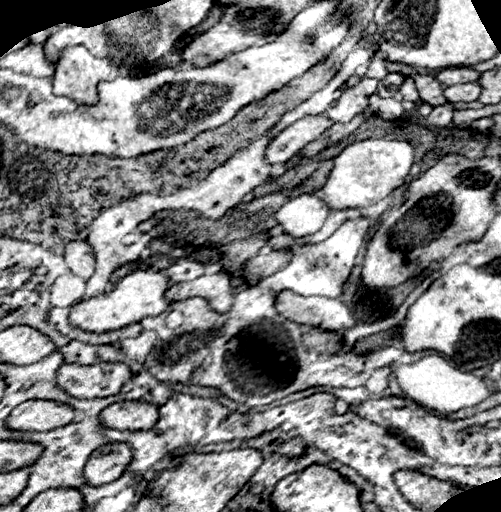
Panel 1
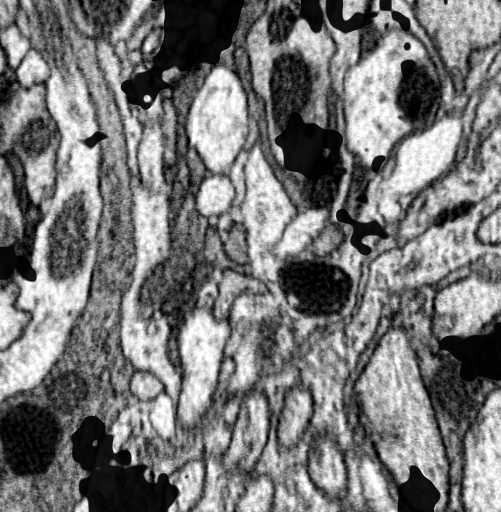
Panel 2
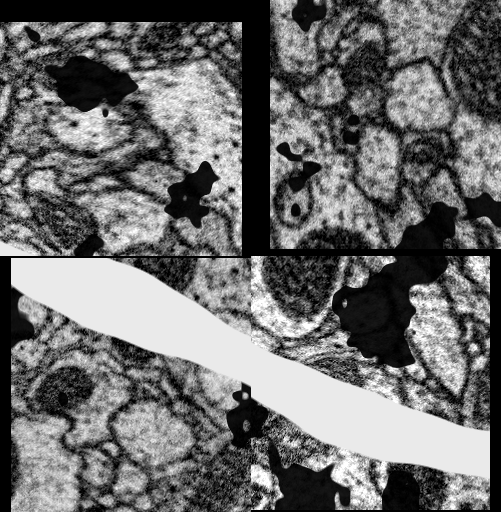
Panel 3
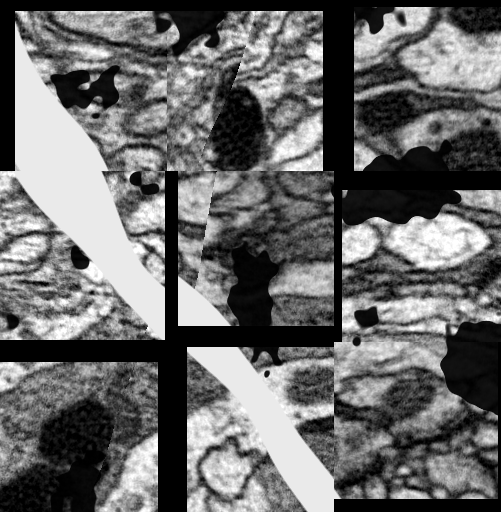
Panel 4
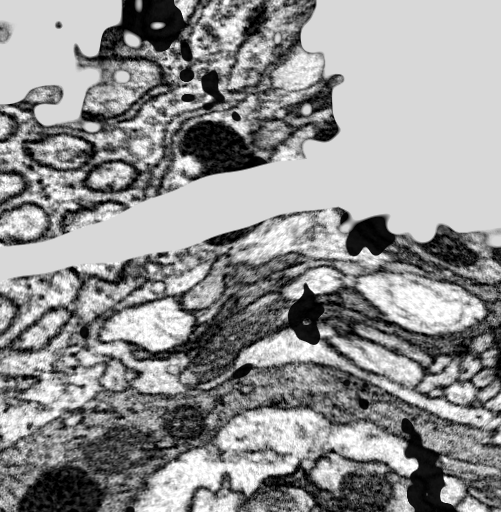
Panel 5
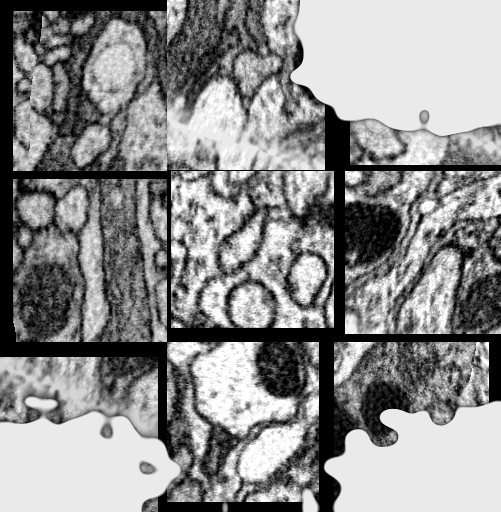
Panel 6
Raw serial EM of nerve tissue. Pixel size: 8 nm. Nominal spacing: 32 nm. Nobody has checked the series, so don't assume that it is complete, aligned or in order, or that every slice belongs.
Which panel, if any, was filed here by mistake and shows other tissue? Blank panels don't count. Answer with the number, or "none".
3

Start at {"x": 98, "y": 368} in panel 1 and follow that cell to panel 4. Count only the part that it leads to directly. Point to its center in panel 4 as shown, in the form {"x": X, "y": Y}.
{"x": 129, "y": 165}

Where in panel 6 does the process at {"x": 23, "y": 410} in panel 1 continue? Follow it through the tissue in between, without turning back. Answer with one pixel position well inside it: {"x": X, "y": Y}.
{"x": 307, "y": 279}

